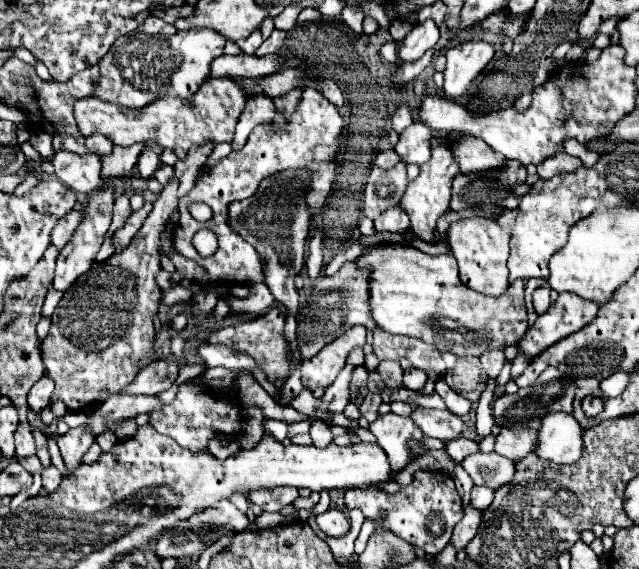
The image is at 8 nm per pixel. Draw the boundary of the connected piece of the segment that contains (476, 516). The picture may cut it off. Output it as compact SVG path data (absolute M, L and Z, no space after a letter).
M471 504L469 508L465 508L465 516L459 520L459 524L455 526L453 530L453 538L451 538L451 544L461 550L465 548L465 544L477 534L477 530L481 528L481 522L483 522L483 510L475 510Z

